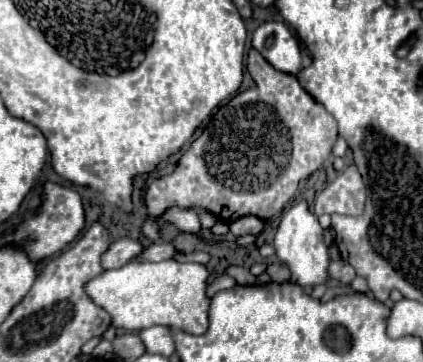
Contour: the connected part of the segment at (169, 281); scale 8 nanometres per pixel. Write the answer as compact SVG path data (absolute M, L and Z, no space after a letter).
M176 259L160 263L130 261L120 269L104 271L92 279L86 285L86 293L112 315L112 323L118 329L142 331L152 325L164 325L190 335L202 335L208 329L208 277L210 271L200 263L180 263Z

